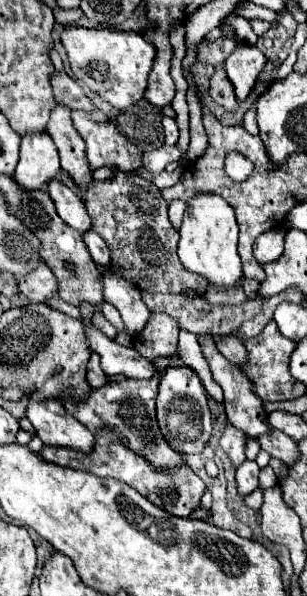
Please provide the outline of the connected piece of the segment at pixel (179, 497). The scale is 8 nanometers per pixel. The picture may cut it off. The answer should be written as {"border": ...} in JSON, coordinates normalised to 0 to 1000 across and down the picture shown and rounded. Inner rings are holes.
{"border":[[[336,721],[336,728],[309,728],[309,735],[316,735],[316,745],[309,745],[309,762],[296,762],[296,768],[270,768],[270,762],[244,762],[238,755],[179,755],[166,748],[140,748],[134,765],[160,775],[186,775],[244,789],[277,789],[309,799],[362,799],[388,809],[407,809],[433,815],[453,829],[466,829],[479,839],[492,839],[505,849],[544,856],[564,866],[616,866],[629,852],[648,849],[668,815],[661,815],[661,805],[635,799],[635,792],[609,779],[596,782],[596,789],[564,789],[564,795],[550,799],[537,792],[492,789],[492,782],[479,782],[466,768],[414,755],[414,748],[401,748],[394,742],[375,742],[375,735],[362,735],[362,721]]]}

